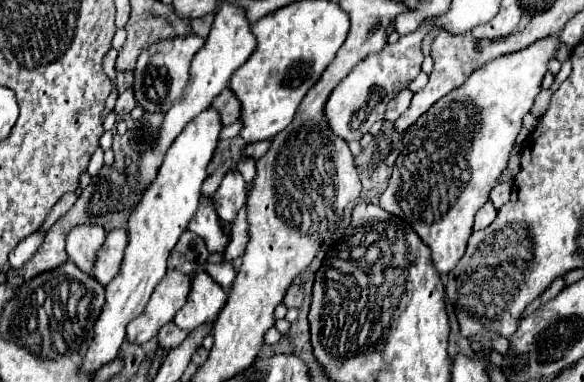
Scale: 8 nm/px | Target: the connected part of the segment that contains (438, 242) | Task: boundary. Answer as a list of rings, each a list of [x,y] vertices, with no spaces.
[[[554,33],[534,41],[520,51],[508,53],[490,61],[488,65],[482,65],[460,89],[454,89],[448,93],[448,97],[436,101],[436,105],[432,105],[432,109],[428,109],[428,113],[424,113],[424,117],[420,117],[420,121],[416,121],[416,125],[404,133],[404,147],[394,163],[388,189],[380,195],[380,207],[402,217],[412,225],[412,229],[416,229],[420,239],[430,247],[434,267],[440,273],[450,273],[464,257],[474,215],[488,201],[492,187],[498,183],[500,173],[506,169],[514,141],[522,131],[522,119],[532,111],[534,99],[542,87],[542,79],[548,73],[548,63],[556,59],[560,45],[562,39],[558,33]]]

